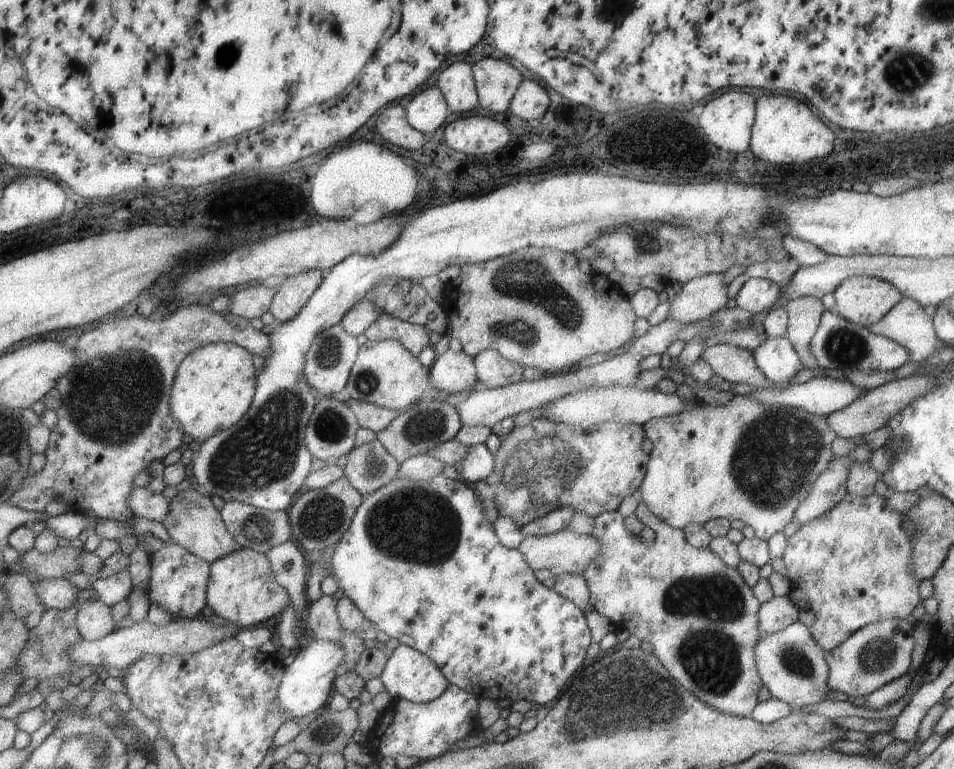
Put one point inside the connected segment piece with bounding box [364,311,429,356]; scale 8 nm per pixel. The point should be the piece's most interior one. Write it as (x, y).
(414, 337)

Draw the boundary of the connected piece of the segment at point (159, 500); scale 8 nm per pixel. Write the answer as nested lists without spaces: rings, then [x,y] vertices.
[[[137,487],[130,496],[129,504],[135,516],[152,521],[163,522],[170,511],[170,500],[147,487]]]

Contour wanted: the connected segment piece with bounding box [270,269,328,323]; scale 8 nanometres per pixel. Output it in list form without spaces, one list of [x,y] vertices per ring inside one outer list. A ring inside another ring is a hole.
[[[311,269],[288,276],[278,286],[270,308],[275,323],[284,323],[297,316],[309,302],[311,294],[323,284],[327,272],[324,269]]]

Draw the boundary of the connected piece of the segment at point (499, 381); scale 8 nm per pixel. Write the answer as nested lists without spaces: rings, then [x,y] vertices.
[[[485,349],[472,357],[478,386],[485,389],[504,387],[521,381],[523,367],[501,356],[497,351]]]

